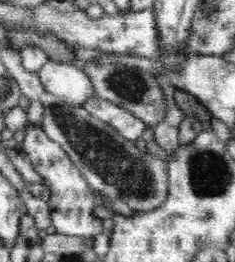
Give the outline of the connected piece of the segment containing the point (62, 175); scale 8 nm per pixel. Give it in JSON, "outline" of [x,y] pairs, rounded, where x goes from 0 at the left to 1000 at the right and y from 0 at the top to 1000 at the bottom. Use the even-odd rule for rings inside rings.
{"outline":[[[123,469],[102,481],[102,492],[106,527],[85,557],[128,603],[145,649],[217,714],[217,740],[200,763],[213,798],[217,878],[230,889],[340,905],[404,905],[413,893],[434,889],[443,878],[438,840],[400,817],[400,790],[421,779],[451,782],[451,775],[426,771],[417,748],[391,740],[391,714],[349,679],[349,664],[306,626],[294,592],[251,546],[213,531],[174,485]]]}

